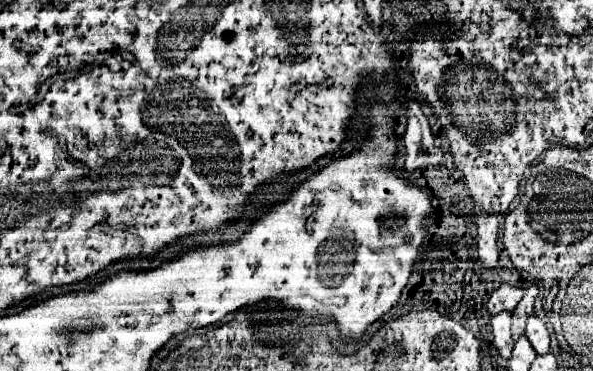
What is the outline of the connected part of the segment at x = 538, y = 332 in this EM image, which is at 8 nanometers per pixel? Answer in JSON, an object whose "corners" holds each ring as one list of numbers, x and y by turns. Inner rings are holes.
{"corners":[[529,315,527,319,527,327,525,327,525,335,531,341,533,349,541,355,549,351,549,333,545,329,545,323,537,317,537,315]]}

